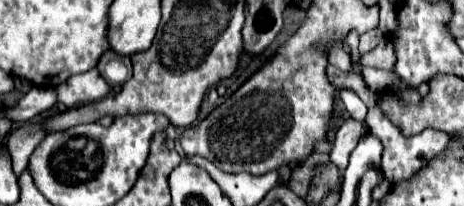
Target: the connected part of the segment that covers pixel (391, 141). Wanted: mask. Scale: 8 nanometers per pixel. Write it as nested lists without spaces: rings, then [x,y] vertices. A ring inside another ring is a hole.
[[[378,107],[370,109],[368,111],[368,117],[366,117],[368,125],[370,125],[370,131],[380,137],[380,141],[384,143],[384,153],[382,153],[382,169],[384,169],[384,175],[390,183],[400,183],[404,179],[410,179],[420,167],[428,165],[428,161],[432,161],[432,157],[436,157],[440,151],[446,151],[448,149],[448,135],[442,133],[442,131],[436,131],[436,129],[424,129],[422,133],[406,139],[400,135],[398,127],[392,125]]]

